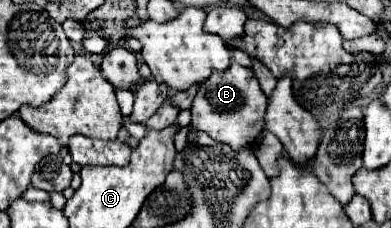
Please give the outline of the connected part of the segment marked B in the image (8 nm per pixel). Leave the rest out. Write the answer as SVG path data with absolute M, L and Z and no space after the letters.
M232 62L232 66L226 72L214 72L200 88L198 94L194 98L194 104L190 108L192 112L192 128L188 134L192 132L206 132L210 138L232 146L236 152L240 152L240 148L252 148L256 144L258 134L264 130L264 112L268 106L268 98L264 96L264 92L260 90L260 84L254 76L254 72L250 68L244 68L236 62Z

